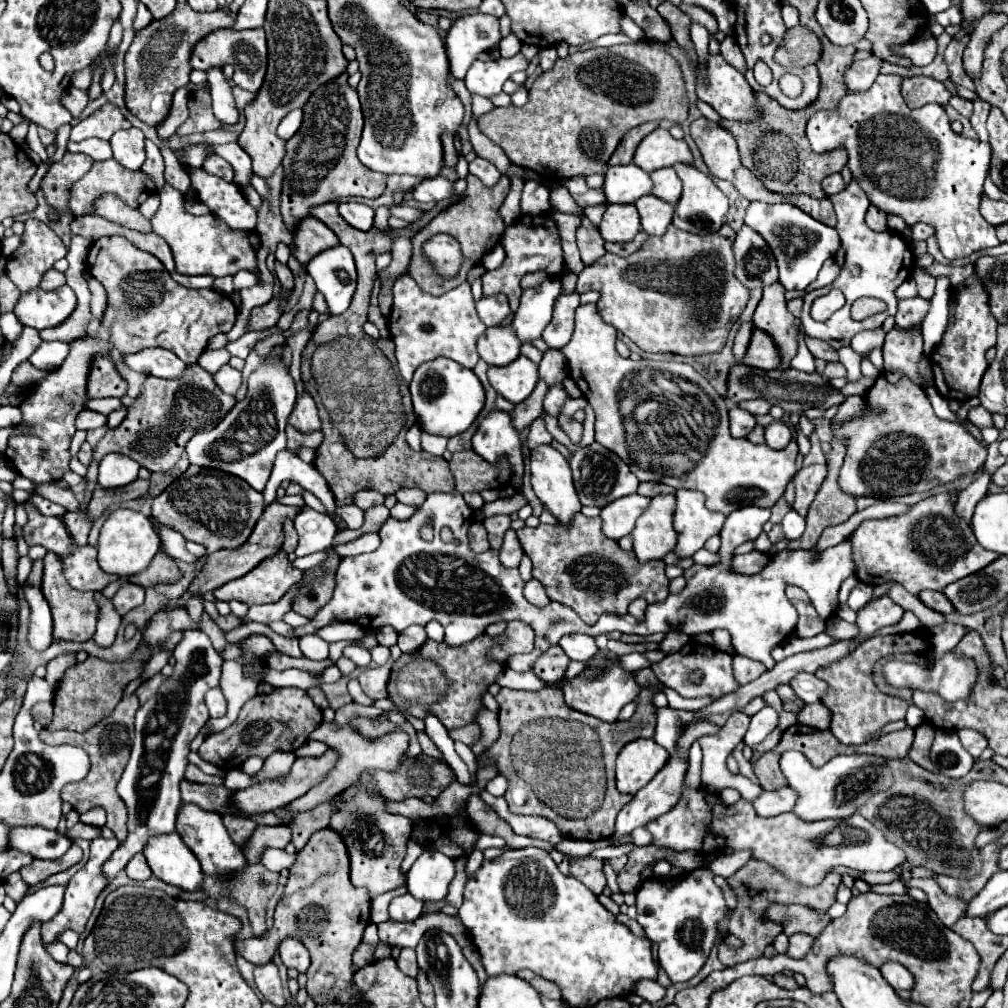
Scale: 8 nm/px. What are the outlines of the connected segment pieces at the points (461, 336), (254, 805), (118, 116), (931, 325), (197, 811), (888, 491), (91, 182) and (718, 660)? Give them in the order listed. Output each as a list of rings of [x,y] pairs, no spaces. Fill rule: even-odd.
[[[404,275],[394,283],[394,305],[388,315],[388,329],[396,345],[400,375],[406,383],[410,383],[418,365],[436,357],[448,357],[462,367],[473,369],[480,359],[476,351],[476,339],[486,331],[486,325],[482,325],[476,315],[468,281],[464,281],[458,289],[434,297],[424,293],[410,275]]]
[[[328,749],[322,757],[298,757],[288,775],[278,777],[278,779],[266,779],[266,781],[250,785],[248,789],[236,791],[234,793],[234,807],[240,809],[242,813],[264,813],[264,811],[280,809],[280,807],[288,805],[290,801],[308,793],[308,789],[312,789],[316,783],[320,783],[328,775],[328,771],[334,767],[334,763],[336,763],[334,759],[336,759],[336,753],[332,749]]]
[[[106,103],[104,107],[100,107],[96,113],[92,113],[88,119],[80,121],[78,125],[72,127],[70,133],[70,141],[82,141],[88,137],[98,137],[98,139],[110,139],[116,131],[120,129],[130,129],[130,121],[122,115],[122,111],[112,105]]]
[[[948,277],[936,279],[936,293],[930,301],[930,313],[922,323],[924,335],[924,355],[930,357],[934,347],[940,343],[948,325],[948,301],[950,301],[950,281]]]
[[[184,803],[176,817],[176,831],[180,833],[184,843],[190,847],[190,851],[196,855],[206,875],[230,875],[246,867],[244,853],[238,845],[234,845],[234,841],[230,841],[230,835],[226,833],[220,813],[204,811],[194,803]]]
[[[884,371],[878,375],[874,387],[866,393],[870,415],[848,421],[834,429],[836,435],[846,437],[846,459],[840,469],[840,487],[852,497],[896,497],[908,493],[924,493],[938,485],[956,481],[964,475],[974,475],[986,461],[986,449],[958,423],[942,421],[932,411],[922,385],[914,383],[900,371]]]
[[[106,159],[106,161],[94,161],[90,173],[86,173],[82,179],[78,179],[72,187],[70,187],[70,201],[68,201],[68,209],[80,217],[80,215],[92,215],[94,213],[94,201],[106,193],[112,193],[116,197],[120,197],[128,207],[136,209],[140,207],[148,195],[152,195],[156,191],[154,183],[150,177],[146,177],[146,173],[142,171],[130,171],[122,165],[118,165],[116,159]]]
[[[690,641],[688,645],[684,645],[682,651],[666,655],[662,661],[654,663],[650,669],[654,671],[656,679],[662,685],[674,689],[682,697],[706,697],[706,695],[710,695],[714,699],[720,699],[722,695],[732,693],[732,691],[738,689],[738,683],[736,683],[736,679],[732,675],[732,655],[728,655],[724,651],[718,651],[718,649],[710,647],[710,645],[694,643],[694,641]],[[694,669],[702,669],[702,673],[704,673],[704,679],[702,679],[700,685],[694,685],[688,679],[690,671],[694,671]]]

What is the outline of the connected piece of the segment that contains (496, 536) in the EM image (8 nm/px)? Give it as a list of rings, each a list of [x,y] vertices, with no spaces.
[[[496,515],[496,517],[488,517],[484,521],[484,527],[488,531],[488,541],[492,549],[500,549],[502,547],[502,539],[504,533],[510,529],[510,517],[506,515]]]

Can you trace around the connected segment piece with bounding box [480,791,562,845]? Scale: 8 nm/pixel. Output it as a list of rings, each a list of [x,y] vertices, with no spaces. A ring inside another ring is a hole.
[[[480,791],[480,797],[488,803],[488,805],[494,805],[496,807],[496,813],[508,823],[512,825],[512,831],[516,835],[528,835],[528,837],[534,837],[534,839],[544,839],[552,845],[560,843],[562,841],[562,833],[560,829],[544,819],[544,817],[522,817],[522,815],[512,815],[508,811],[508,805],[506,805],[506,799],[504,797],[494,797],[490,795],[488,791]]]

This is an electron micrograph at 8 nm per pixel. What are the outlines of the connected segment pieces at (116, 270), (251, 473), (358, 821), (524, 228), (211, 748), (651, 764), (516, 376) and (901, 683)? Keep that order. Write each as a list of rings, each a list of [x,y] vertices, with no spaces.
[[[102,237],[94,241],[86,263],[90,275],[96,277],[108,293],[108,307],[100,319],[100,329],[96,335],[72,341],[64,363],[46,379],[38,381],[30,397],[20,405],[20,425],[28,427],[28,431],[12,435],[4,451],[14,469],[34,483],[56,481],[70,469],[68,449],[76,433],[74,419],[90,399],[86,381],[90,365],[98,355],[110,353],[112,347],[122,355],[138,353],[146,347],[164,347],[174,351],[186,365],[194,365],[208,341],[218,333],[228,333],[238,315],[238,309],[226,295],[212,289],[184,289],[154,255],[140,251],[124,237]]]
[[[272,333],[256,343],[254,351],[260,357],[260,367],[248,377],[248,393],[244,401],[236,403],[212,431],[200,431],[188,441],[186,455],[192,465],[214,467],[238,475],[256,491],[266,487],[272,463],[286,447],[284,427],[288,425],[288,415],[296,403],[296,385],[290,369],[284,363],[284,357],[276,355],[276,349],[284,343],[286,339],[282,333]]]
[[[366,773],[358,783],[348,787],[344,791],[344,799],[334,803],[338,807],[338,813],[332,815],[330,827],[338,831],[350,853],[350,879],[356,887],[366,887],[370,891],[370,897],[378,897],[386,891],[392,891],[406,883],[406,877],[400,873],[400,863],[406,855],[408,837],[412,831],[412,821],[402,815],[390,815],[386,813],[386,801],[368,795],[364,791],[364,785],[372,781],[372,775]]]
[[[526,215],[520,221],[516,221],[514,225],[506,227],[506,259],[498,269],[486,271],[482,275],[484,295],[488,297],[488,295],[504,293],[510,301],[510,309],[516,311],[522,294],[521,279],[526,273],[532,273],[532,271],[546,271],[550,277],[562,275],[562,271],[564,271],[564,255],[562,255],[562,247],[560,247],[560,237],[558,237],[556,225],[548,219],[548,215],[544,215],[544,217]]]
[[[282,687],[272,691],[270,695],[256,695],[254,699],[246,701],[238,715],[238,721],[234,721],[230,729],[214,733],[214,737],[206,737],[198,749],[198,755],[220,769],[234,769],[252,755],[266,759],[276,751],[296,751],[308,741],[308,735],[320,723],[322,711],[312,703],[304,689]]]
[[[634,739],[628,743],[616,759],[616,787],[622,793],[636,793],[648,785],[654,775],[666,765],[668,751],[654,739]]]
[[[520,355],[510,365],[490,367],[488,379],[502,397],[516,405],[534,391],[538,383],[538,365],[532,363],[528,357]]]
[[[946,651],[940,659],[936,659],[930,667],[922,667],[918,663],[906,663],[906,661],[896,661],[890,659],[884,667],[882,667],[882,675],[886,679],[888,685],[896,687],[896,689],[912,689],[912,691],[926,691],[926,693],[936,693],[938,697],[942,697],[944,701],[958,701],[958,699],[968,699],[976,681],[978,681],[978,667],[974,663],[974,659],[968,657],[958,657],[952,651]]]

